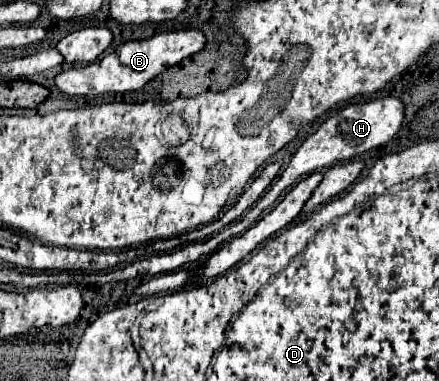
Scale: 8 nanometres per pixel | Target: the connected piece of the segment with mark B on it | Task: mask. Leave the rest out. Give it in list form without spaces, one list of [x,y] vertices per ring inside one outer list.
[[[194,29],[160,33],[160,35],[154,35],[144,41],[128,41],[128,43],[120,45],[120,51],[108,53],[86,67],[76,67],[76,69],[60,73],[56,77],[56,85],[60,91],[64,91],[68,95],[88,95],[88,97],[104,95],[104,93],[138,91],[146,83],[150,83],[154,77],[158,77],[162,71],[166,71],[168,67],[202,51],[204,45],[206,45],[206,37]]]

